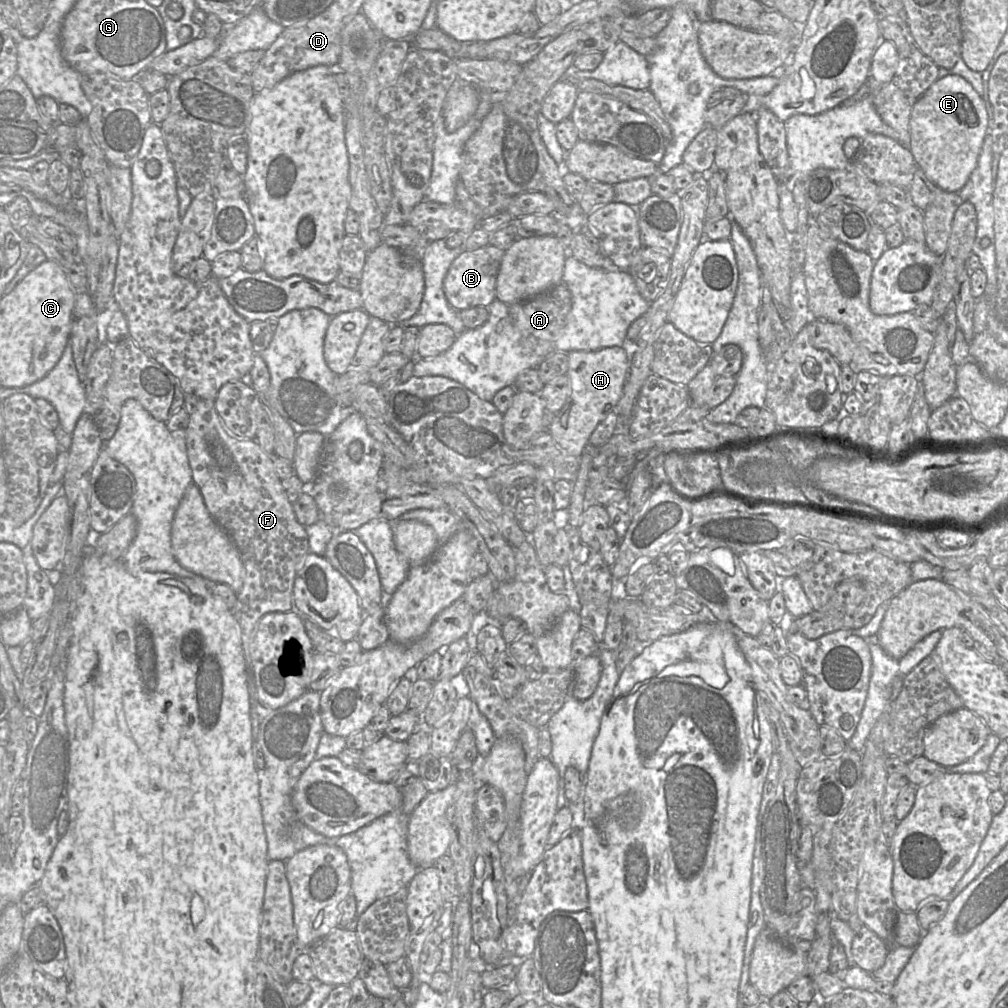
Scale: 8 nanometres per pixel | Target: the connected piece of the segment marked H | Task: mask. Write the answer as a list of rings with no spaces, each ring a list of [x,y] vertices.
[[[624,346],[605,347],[595,351],[569,352],[567,375],[571,381],[571,395],[563,408],[554,415],[554,419],[548,428],[548,432],[552,435],[559,447],[564,449],[569,455],[581,457],[583,449],[589,443],[589,438],[597,425],[610,412],[616,411],[628,374],[629,354],[628,349]]]

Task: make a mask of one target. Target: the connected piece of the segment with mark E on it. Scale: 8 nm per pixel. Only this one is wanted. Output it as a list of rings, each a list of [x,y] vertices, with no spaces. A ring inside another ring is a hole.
[[[948,75],[935,81],[913,106],[909,150],[929,181],[945,192],[958,193],[977,166],[988,132],[983,98],[962,76]]]

